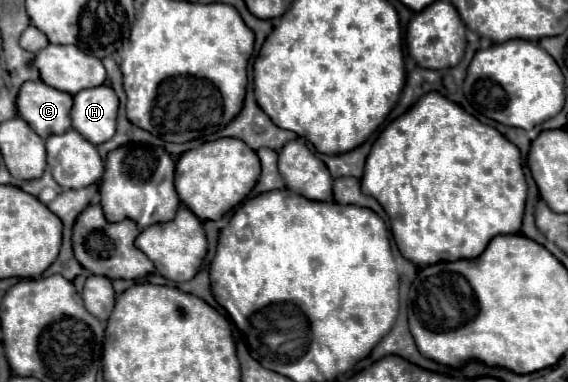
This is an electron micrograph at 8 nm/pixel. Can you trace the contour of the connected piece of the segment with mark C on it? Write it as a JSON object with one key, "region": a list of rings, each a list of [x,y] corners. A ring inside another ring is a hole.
{"region":[[[41,79],[23,83],[17,95],[19,117],[43,139],[55,133],[65,133],[71,127],[71,107],[73,97],[69,93],[57,91]]]}

